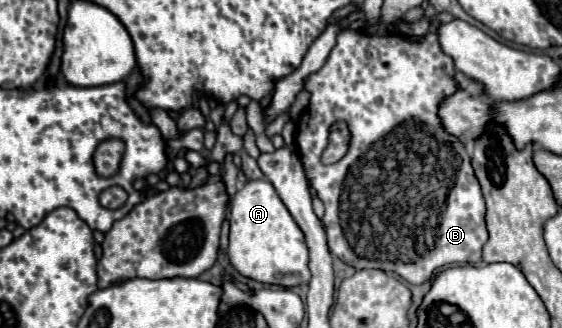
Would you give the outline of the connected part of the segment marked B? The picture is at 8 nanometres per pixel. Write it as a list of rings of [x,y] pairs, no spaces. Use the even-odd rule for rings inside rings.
[[[341,29],[323,69],[305,79],[303,89],[309,93],[309,105],[301,125],[297,125],[295,145],[307,181],[325,205],[323,225],[329,249],[343,263],[355,269],[391,271],[407,283],[421,285],[443,267],[475,265],[481,261],[481,249],[489,239],[485,199],[465,143],[453,137],[439,117],[441,103],[461,89],[455,73],[453,59],[443,53],[437,33],[427,33],[421,41],[409,41],[399,33],[367,35],[361,29]],[[339,119],[351,127],[349,165],[323,165],[319,159],[327,145],[329,123]],[[453,185],[455,201],[447,201],[451,199]],[[411,197],[419,203],[417,207],[409,207]]]

